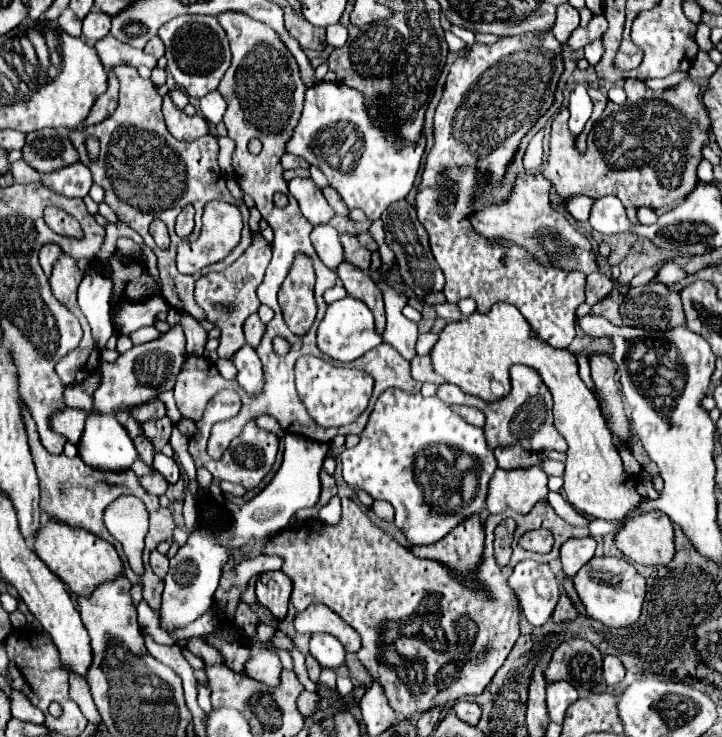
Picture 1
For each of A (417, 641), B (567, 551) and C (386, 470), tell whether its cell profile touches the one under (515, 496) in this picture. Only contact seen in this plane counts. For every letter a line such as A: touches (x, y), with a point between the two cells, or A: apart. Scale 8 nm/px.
A: touches (518, 512)
B: apart
C: touches (487, 487)

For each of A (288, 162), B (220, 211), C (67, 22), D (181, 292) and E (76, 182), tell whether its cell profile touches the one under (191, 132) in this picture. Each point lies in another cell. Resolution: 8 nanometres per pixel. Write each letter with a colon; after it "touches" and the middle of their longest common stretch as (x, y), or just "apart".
A: apart
B: apart
C: apart
D: touches (171, 133)
E: apart

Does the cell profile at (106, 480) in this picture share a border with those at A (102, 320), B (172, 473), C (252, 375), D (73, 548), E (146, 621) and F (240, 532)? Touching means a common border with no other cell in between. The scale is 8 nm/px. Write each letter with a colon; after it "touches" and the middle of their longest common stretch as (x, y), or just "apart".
A: apart
B: apart
C: apart
D: touches (78, 527)
E: touches (149, 606)
F: touches (161, 595)

